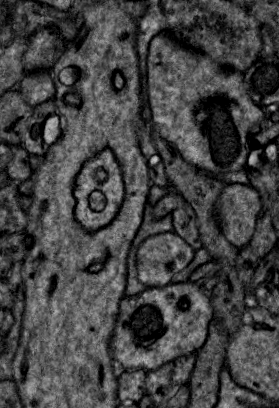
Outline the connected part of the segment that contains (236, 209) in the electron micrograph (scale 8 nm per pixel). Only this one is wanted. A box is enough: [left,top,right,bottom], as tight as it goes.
[215,184,261,249]

